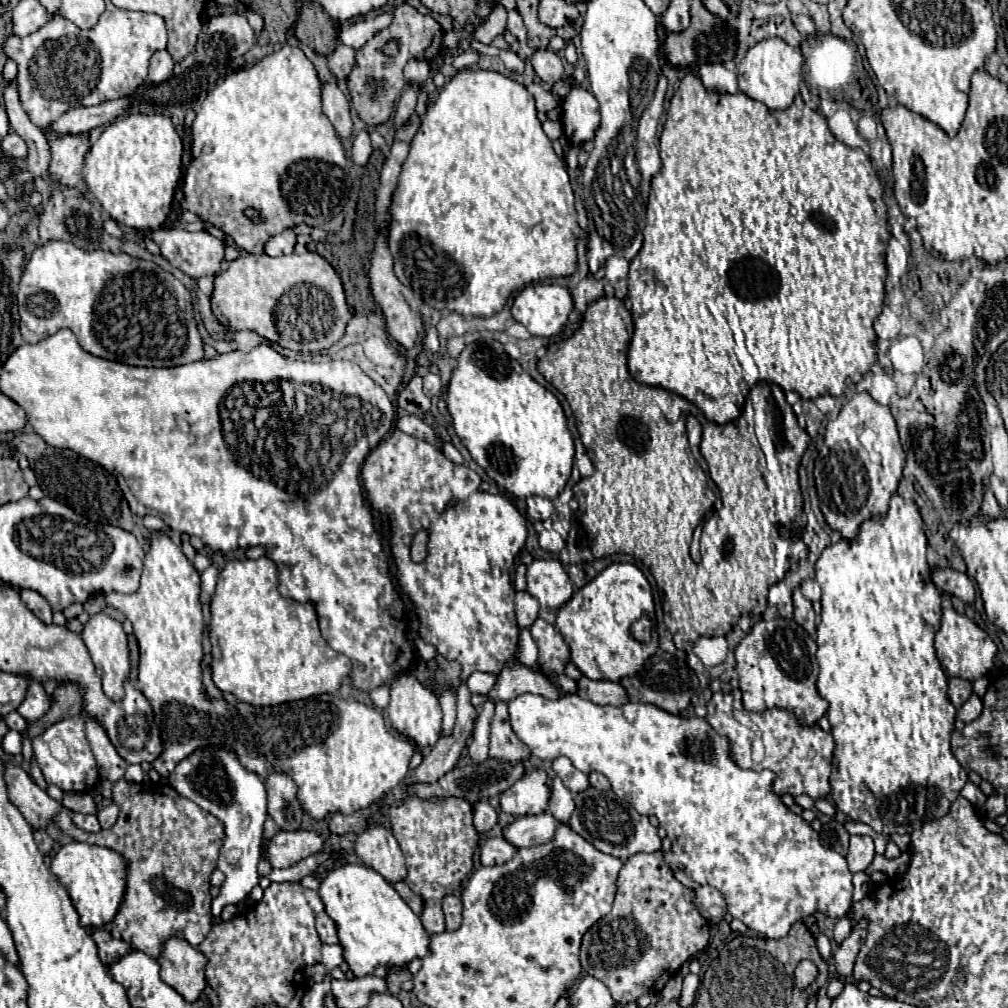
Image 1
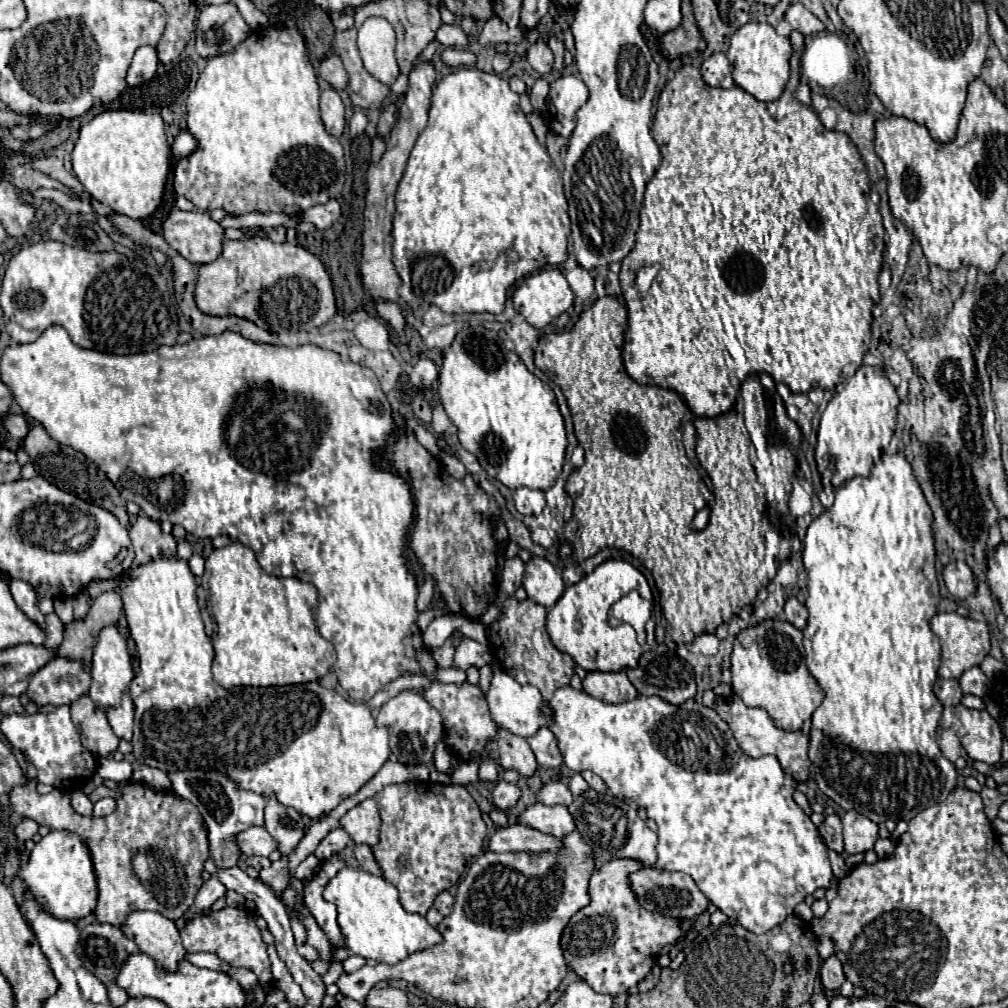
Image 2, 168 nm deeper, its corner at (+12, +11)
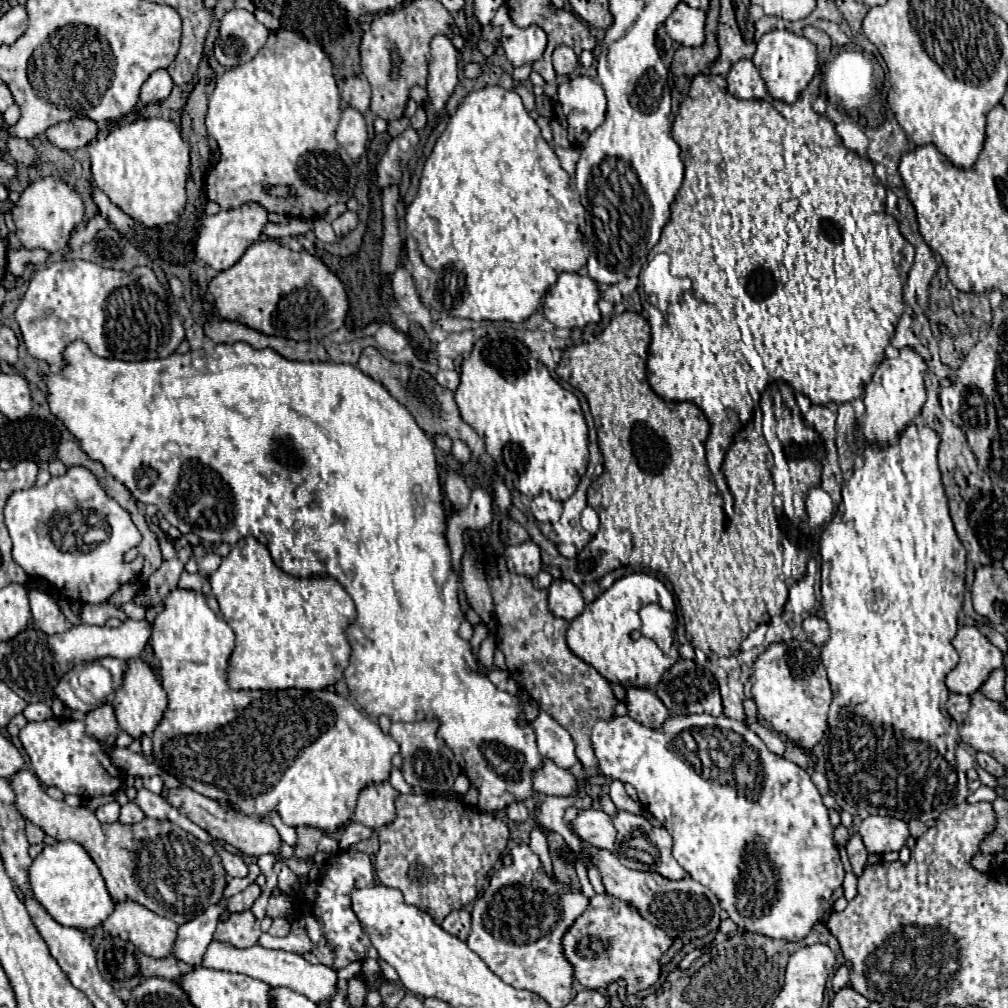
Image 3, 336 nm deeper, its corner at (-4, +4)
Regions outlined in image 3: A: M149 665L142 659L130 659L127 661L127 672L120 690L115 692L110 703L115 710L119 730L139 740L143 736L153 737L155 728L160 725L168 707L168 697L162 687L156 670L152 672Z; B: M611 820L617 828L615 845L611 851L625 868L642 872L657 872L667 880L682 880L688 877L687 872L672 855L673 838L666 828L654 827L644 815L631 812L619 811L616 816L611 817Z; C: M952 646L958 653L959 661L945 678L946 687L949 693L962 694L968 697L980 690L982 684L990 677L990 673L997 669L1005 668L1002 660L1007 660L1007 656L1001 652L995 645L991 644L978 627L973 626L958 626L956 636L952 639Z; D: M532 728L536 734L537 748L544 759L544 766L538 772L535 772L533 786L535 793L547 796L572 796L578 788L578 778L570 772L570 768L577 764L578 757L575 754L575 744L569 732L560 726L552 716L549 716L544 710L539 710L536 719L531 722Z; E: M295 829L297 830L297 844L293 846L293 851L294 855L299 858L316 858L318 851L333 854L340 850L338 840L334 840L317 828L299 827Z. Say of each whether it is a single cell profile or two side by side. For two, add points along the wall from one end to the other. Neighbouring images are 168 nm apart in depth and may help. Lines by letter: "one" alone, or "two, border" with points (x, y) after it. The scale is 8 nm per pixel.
A: one
B: one
C: one
D: two, border (545, 759), (551, 759), (559, 767), (569, 769)
E: one

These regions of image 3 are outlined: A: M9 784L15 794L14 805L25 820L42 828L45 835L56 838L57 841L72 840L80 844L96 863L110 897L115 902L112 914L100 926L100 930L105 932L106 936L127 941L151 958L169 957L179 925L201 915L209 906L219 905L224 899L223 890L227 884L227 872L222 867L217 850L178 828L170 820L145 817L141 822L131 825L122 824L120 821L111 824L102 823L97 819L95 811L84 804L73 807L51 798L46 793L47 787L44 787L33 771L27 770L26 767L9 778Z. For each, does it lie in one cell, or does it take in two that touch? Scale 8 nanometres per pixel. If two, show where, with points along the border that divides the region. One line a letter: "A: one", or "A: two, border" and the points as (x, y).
A: two, border (115, 903), (123, 899), (133, 899), (156, 913), (172, 919), (178, 925)

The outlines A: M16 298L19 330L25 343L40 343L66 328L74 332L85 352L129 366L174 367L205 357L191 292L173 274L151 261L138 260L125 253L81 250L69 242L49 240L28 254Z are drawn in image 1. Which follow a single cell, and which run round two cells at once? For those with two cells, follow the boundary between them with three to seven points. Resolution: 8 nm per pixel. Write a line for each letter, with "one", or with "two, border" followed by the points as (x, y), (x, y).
A: one

